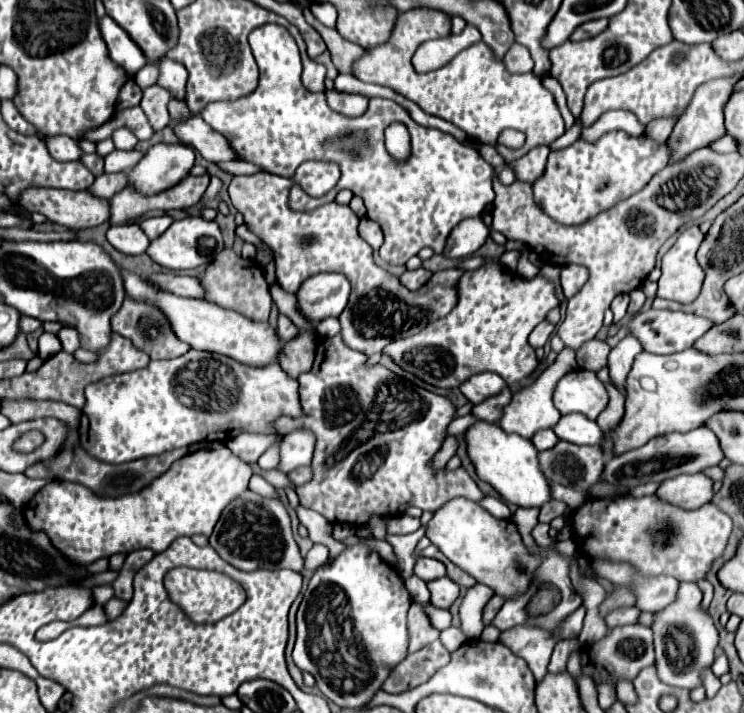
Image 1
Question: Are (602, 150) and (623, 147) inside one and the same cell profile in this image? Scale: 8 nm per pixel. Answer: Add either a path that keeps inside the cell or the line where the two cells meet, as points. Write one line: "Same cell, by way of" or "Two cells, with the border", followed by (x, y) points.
Same cell, by way of (616, 146)

